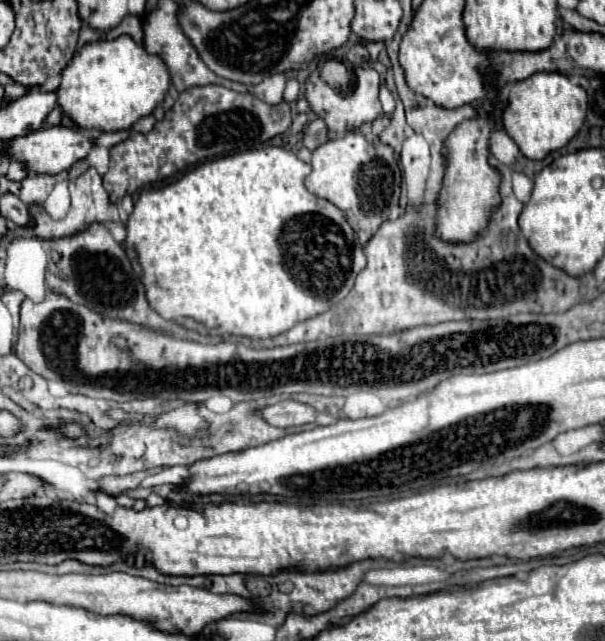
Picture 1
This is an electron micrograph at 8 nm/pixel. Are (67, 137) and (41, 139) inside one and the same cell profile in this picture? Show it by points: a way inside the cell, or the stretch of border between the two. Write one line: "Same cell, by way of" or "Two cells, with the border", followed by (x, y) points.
Same cell, by way of (54, 139)

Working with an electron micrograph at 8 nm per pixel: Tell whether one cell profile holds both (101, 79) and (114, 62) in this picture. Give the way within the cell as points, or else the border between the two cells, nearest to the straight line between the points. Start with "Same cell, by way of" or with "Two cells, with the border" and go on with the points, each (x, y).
Same cell, by way of (106, 71)

